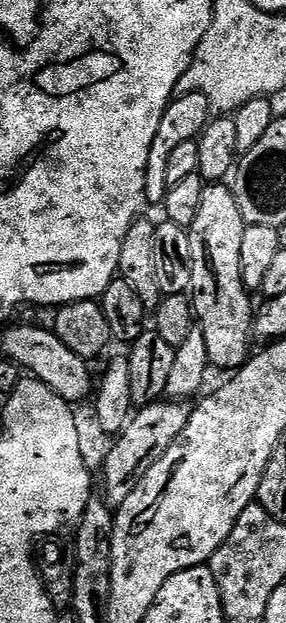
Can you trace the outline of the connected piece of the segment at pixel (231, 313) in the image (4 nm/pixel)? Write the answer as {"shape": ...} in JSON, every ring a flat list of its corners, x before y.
{"shape":[[224,183,205,184,202,199,198,206,198,216,188,230,190,239,190,275,192,288,190,300,195,320,202,339,206,339,206,355,209,366,227,371,235,371,248,360,252,341,254,342,254,304,249,290,244,287,242,279,242,235,244,234,242,211,238,211,238,203,234,199,231,188]]}

